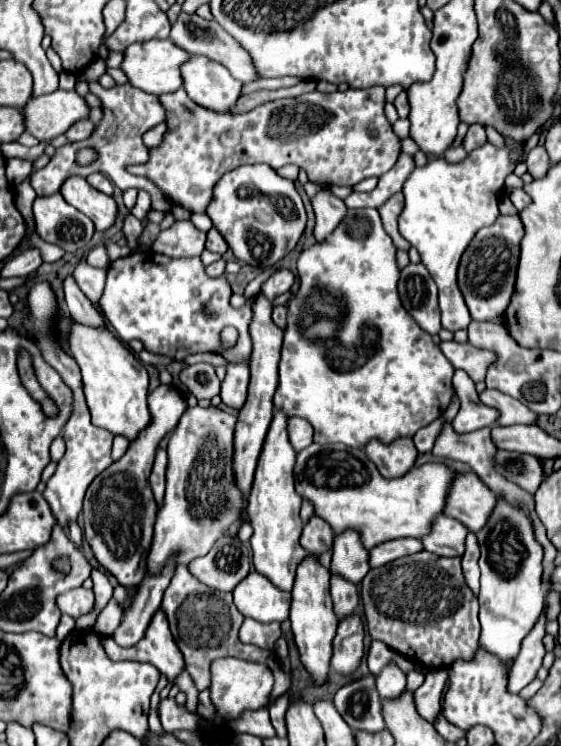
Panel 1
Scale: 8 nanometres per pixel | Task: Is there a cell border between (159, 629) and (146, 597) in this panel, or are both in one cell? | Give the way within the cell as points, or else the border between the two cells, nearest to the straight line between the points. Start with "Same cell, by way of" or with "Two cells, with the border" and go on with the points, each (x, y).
Two cells, with the border (112, 637), (115, 643), (118, 643), (121, 647), (133, 647), (145, 636), (151, 624), (151, 619), (154, 619), (157, 611), (160, 610)

